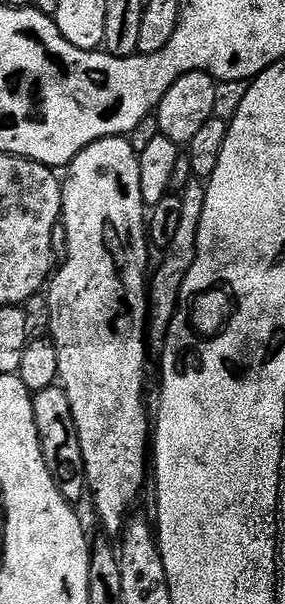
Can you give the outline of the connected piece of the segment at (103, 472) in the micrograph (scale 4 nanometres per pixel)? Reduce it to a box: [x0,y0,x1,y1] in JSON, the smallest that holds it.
[47,137,149,531]

